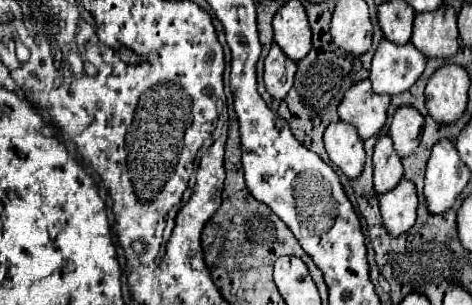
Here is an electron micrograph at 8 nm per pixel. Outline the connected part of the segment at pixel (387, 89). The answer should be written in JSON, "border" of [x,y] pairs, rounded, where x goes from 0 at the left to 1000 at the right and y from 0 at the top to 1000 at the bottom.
{"border":[[[809,128],[792,174],[784,233],[792,305],[835,318],[864,298],[894,246],[898,213],[903,193],[894,193],[894,174],[877,161],[873,141],[835,148]]]}

